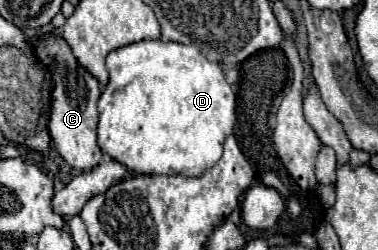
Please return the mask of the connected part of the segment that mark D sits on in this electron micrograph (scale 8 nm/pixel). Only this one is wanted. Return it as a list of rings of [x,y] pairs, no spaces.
[[[144,39],[138,43],[130,43],[124,47],[118,47],[114,51],[108,53],[106,57],[106,67],[110,73],[110,81],[104,87],[100,99],[98,99],[98,113],[100,113],[100,121],[98,121],[98,145],[102,149],[102,153],[110,155],[114,161],[122,163],[124,167],[128,167],[134,173],[140,175],[182,175],[182,177],[202,177],[208,169],[212,169],[218,159],[222,157],[222,147],[224,141],[228,139],[228,135],[232,135],[234,129],[234,109],[236,109],[236,95],[230,89],[230,85],[224,79],[224,71],[218,63],[208,61],[200,49],[196,49],[196,45],[182,45],[182,43],[166,43],[166,41],[154,41],[154,39]]]

